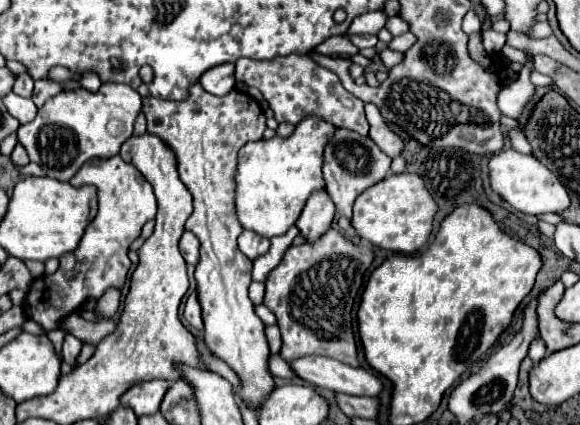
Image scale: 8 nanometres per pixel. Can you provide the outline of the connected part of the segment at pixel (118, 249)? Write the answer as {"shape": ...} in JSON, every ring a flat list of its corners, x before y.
{"shape":[[120,155,108,159,90,159,70,181,74,187,96,185,98,187,98,215,88,225,80,249,68,257,60,257,60,269,54,275,38,277,26,297,26,315,44,325,46,331,55,330,59,321,77,312,90,297,102,297,108,287,122,287,130,269,128,247,140,235,142,225,156,215,156,197,152,185,144,175,126,163]]}

